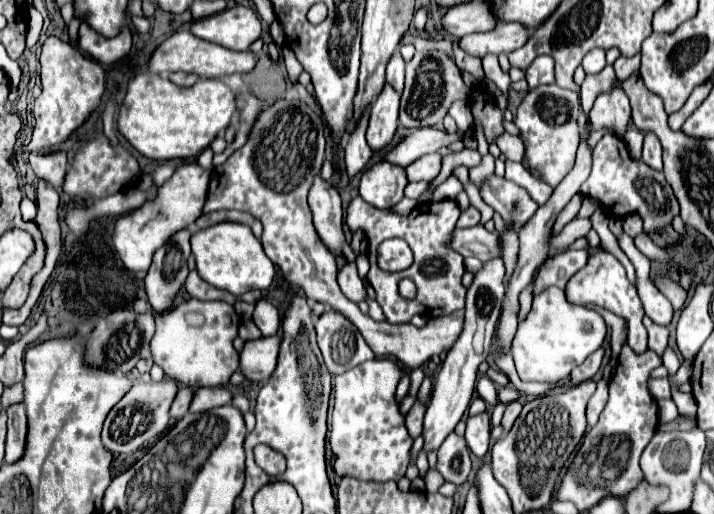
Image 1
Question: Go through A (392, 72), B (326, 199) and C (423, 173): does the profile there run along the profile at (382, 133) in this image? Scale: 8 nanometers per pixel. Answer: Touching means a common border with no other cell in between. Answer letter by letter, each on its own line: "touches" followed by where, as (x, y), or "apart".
A: touches (393, 88)
B: apart
C: apart

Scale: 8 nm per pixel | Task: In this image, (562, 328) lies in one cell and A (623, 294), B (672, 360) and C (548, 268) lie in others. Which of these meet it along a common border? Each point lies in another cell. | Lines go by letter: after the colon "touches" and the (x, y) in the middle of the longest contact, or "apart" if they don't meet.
A: touches (571, 302)
B: apart
C: touches (550, 285)

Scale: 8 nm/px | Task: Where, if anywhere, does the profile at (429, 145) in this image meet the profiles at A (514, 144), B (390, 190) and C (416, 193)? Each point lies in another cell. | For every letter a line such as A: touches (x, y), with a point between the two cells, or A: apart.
A: apart
B: touches (394, 163)
C: apart

